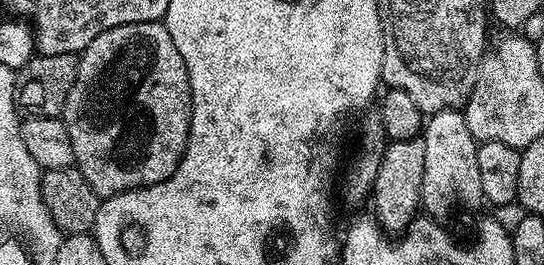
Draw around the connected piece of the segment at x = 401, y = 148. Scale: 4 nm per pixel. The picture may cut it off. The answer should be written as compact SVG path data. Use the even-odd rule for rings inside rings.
M410 137L408 140L388 142L382 150L373 186L375 211L373 217L384 231L405 231L417 217L423 200L425 179L425 145L423 139Z

